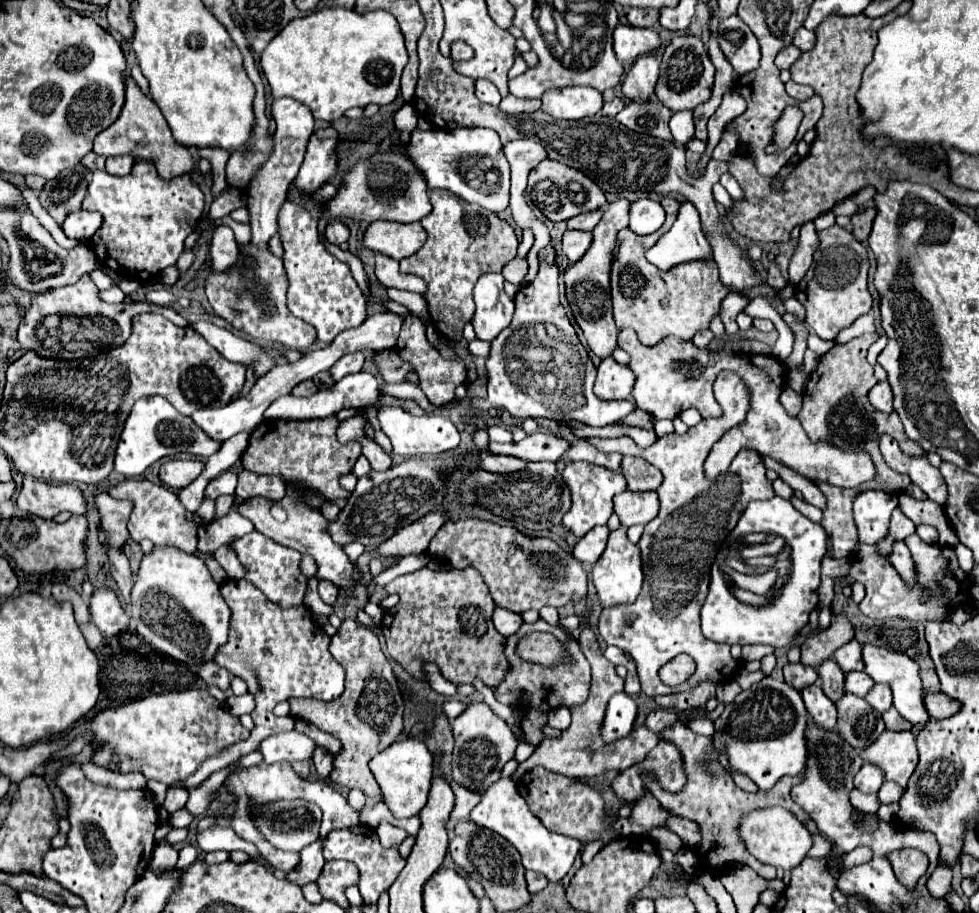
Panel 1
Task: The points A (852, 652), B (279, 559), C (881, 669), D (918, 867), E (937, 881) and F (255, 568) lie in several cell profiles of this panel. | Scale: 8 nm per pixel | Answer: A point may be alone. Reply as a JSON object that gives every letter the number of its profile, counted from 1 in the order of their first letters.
{"A":1,"B":2,"C":3,"D":4,"E":5,"F":2}

